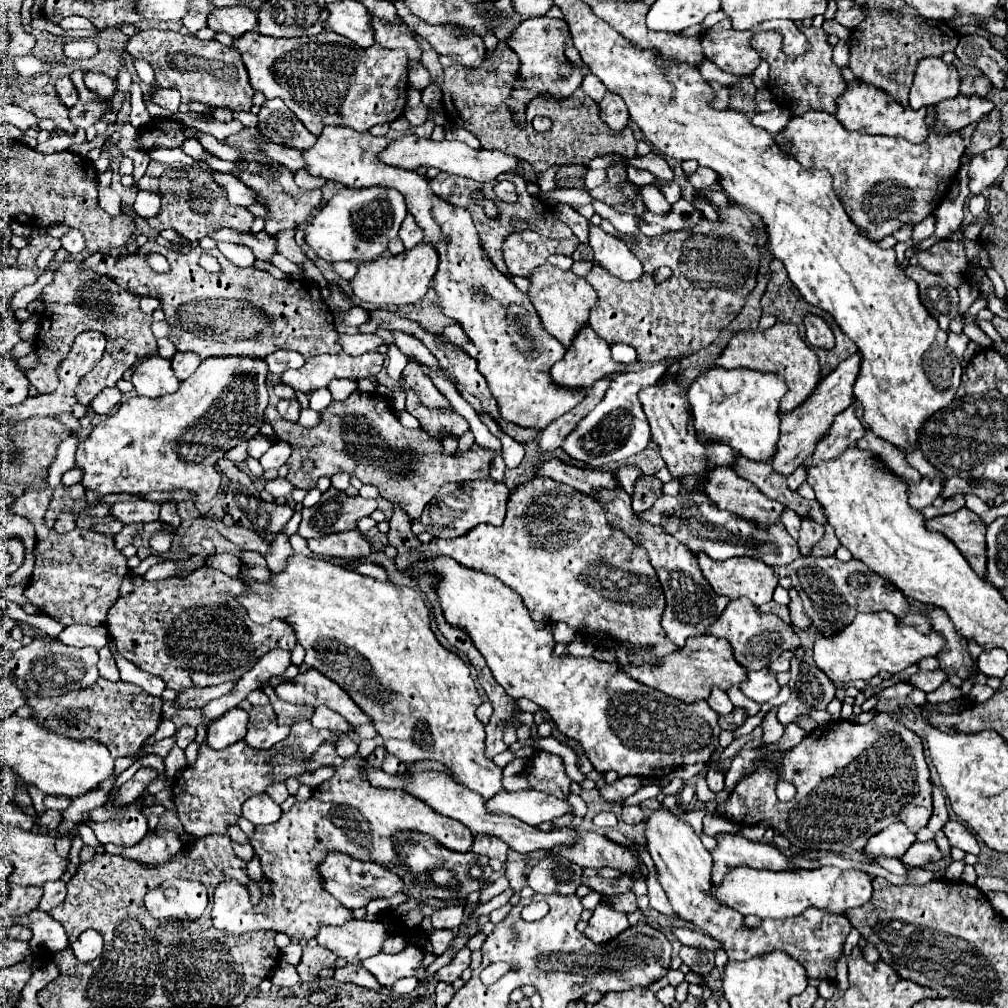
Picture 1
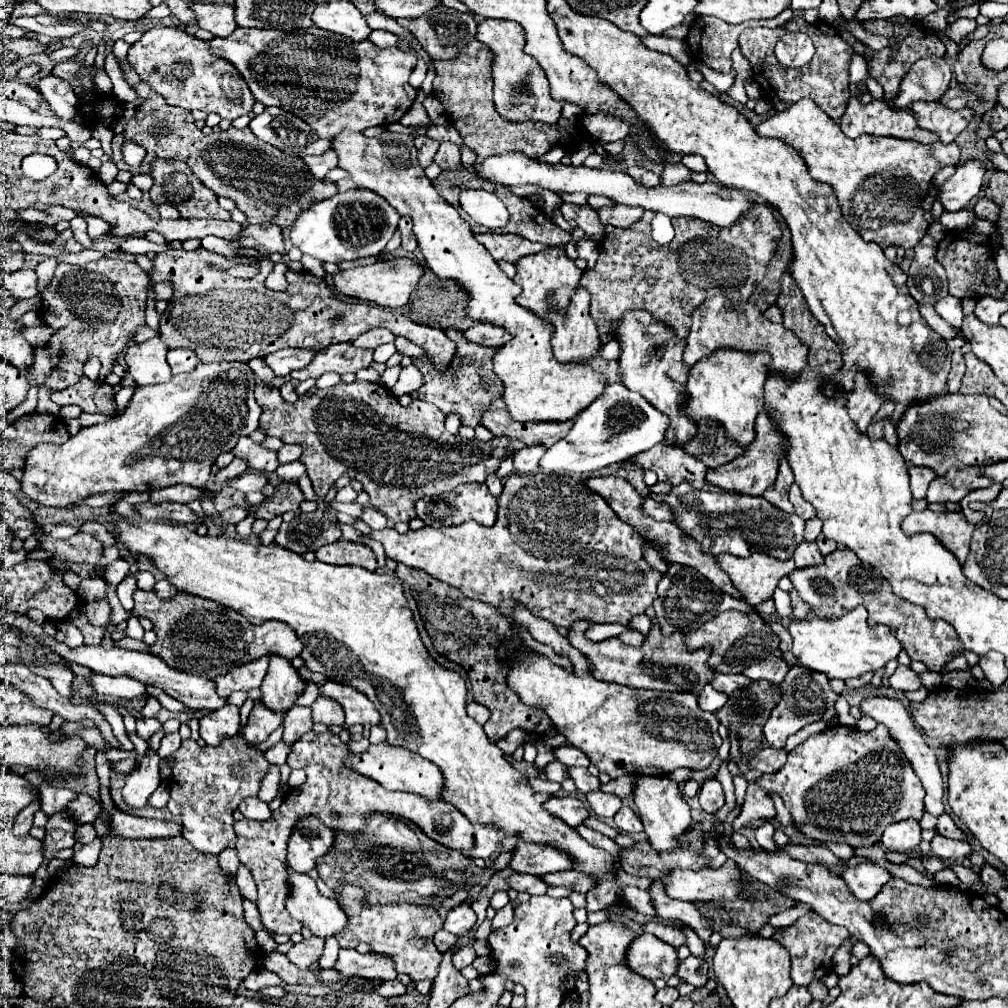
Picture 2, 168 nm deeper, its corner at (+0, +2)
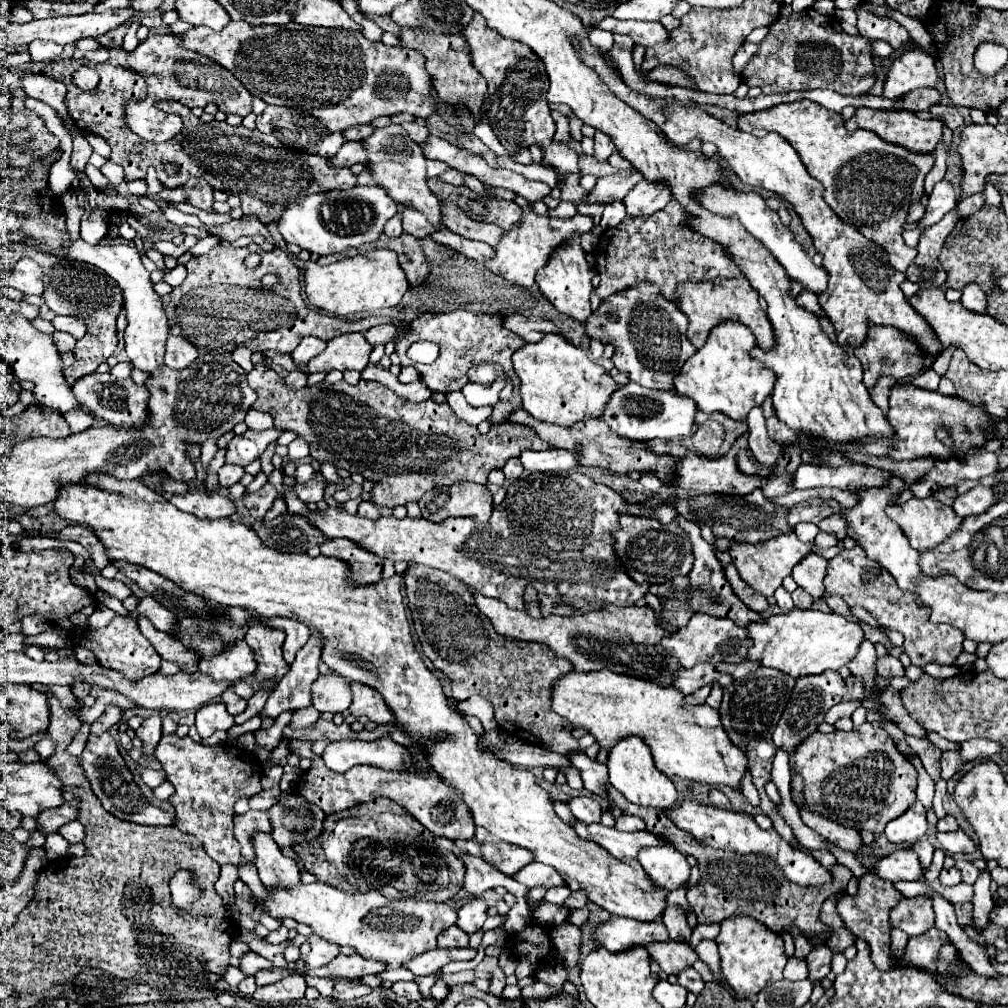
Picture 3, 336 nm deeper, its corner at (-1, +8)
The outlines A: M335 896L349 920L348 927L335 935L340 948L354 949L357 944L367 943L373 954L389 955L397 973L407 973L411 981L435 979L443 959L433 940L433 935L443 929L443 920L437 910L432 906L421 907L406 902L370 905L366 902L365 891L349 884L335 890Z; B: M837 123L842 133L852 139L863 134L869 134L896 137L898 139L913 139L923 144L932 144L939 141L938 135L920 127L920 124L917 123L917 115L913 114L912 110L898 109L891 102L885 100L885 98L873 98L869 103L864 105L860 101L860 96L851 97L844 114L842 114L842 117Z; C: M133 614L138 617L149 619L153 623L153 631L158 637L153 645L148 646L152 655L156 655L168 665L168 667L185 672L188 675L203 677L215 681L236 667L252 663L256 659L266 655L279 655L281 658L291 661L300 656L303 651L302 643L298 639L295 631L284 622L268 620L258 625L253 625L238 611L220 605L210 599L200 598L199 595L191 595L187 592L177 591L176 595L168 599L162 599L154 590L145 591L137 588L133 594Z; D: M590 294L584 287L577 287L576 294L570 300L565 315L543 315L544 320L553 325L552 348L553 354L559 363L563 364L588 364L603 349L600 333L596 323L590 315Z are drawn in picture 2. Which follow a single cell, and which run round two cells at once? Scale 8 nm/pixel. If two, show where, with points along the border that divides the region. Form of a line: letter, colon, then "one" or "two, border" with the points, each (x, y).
A: one
B: one
C: one
D: one

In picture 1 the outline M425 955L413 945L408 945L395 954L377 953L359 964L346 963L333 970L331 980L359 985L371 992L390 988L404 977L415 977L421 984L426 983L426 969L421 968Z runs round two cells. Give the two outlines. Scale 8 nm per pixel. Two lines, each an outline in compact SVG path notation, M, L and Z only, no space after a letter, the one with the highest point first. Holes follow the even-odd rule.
M408 945L395 954L377 953L360 962L361 968L372 973L383 988L390 988L404 977L415 977L421 984L426 983L426 969L421 968L425 955L413 945Z
M346 963L344 967L333 970L331 980L340 983L359 985L363 989L371 989L371 992L383 990L383 985L378 983L372 973L361 968L360 964Z

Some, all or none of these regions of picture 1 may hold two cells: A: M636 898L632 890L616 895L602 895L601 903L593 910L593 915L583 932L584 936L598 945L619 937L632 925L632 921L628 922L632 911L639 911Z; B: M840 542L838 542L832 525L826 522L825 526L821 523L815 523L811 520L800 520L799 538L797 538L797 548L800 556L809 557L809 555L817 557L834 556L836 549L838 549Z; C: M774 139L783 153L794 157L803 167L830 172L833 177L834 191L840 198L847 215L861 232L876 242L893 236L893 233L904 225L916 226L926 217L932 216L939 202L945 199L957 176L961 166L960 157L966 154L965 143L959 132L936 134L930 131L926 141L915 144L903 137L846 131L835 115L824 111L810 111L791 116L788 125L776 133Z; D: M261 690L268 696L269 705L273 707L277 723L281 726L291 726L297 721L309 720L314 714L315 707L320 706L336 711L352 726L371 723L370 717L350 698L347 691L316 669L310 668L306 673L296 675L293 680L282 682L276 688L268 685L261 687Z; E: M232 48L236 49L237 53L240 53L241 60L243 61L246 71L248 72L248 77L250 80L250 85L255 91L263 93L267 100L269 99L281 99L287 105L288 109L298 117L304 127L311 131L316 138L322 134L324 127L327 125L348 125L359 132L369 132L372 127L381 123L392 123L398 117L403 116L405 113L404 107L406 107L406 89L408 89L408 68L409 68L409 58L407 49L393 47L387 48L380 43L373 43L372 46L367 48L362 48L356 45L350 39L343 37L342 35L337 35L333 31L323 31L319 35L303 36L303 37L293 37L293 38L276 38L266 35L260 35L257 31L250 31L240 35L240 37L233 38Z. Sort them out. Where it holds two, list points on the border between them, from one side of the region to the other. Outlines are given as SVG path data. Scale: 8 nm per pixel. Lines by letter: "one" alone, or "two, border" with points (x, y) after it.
A: two, border (601, 902), (603, 901), (616, 910), (626, 912), (629, 915)
B: two, border (824, 526), (823, 535), (815, 543), (810, 551), (811, 553)
C: one
D: two, border (275, 688), (274, 691), (283, 700), (309, 704), (314, 708)
E: one

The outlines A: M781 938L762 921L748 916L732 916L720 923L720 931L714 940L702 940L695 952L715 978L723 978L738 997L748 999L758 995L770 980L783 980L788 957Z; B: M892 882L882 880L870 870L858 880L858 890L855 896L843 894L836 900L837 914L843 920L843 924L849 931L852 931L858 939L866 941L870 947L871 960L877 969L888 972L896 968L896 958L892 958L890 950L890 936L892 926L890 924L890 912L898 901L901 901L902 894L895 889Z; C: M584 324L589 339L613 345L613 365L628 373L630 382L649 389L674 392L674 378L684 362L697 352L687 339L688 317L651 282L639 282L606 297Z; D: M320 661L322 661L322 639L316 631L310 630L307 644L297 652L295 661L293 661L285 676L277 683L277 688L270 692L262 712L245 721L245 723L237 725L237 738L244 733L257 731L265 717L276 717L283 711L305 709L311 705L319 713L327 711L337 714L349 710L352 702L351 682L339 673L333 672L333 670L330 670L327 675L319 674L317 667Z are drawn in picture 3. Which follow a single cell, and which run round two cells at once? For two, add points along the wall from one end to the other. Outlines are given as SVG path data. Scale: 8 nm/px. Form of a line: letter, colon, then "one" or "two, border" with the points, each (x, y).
A: two, border (714, 939), (719, 955), (721, 976)
B: one
C: one
D: two, border (319, 674), (312, 681), (310, 687), (312, 704)

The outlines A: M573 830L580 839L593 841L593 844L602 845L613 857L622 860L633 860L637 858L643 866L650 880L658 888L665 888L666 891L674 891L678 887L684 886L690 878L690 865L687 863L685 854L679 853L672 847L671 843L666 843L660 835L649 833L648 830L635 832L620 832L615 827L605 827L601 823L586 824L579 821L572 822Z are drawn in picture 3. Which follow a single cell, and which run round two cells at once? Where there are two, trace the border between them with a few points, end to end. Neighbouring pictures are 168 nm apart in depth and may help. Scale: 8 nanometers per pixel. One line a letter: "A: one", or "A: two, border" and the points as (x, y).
A: two, border (667, 843), (643, 847), (635, 855), (636, 857)

